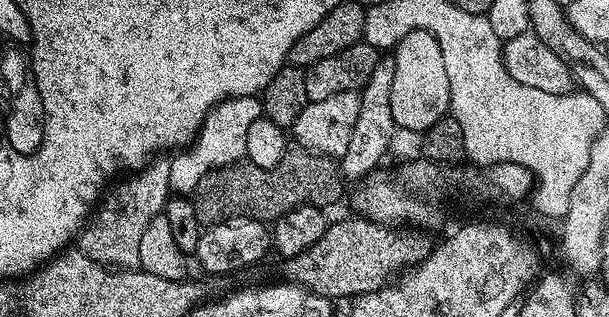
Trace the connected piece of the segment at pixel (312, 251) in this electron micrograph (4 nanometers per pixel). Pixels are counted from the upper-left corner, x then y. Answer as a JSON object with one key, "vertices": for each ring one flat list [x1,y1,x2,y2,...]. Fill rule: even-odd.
{"vertices":[[364,215,356,216,349,217,346,221,337,221,334,225,332,222,326,228,323,239,319,239,319,243,315,243,307,251,303,251,303,255,288,258,284,262,284,280,300,285,303,289,309,289,320,297,356,299,365,293,374,293,384,289,402,271,411,269,420,261,427,259,435,248,434,242,429,242,421,233,412,233,412,228,381,225,378,221,371,221]]}

